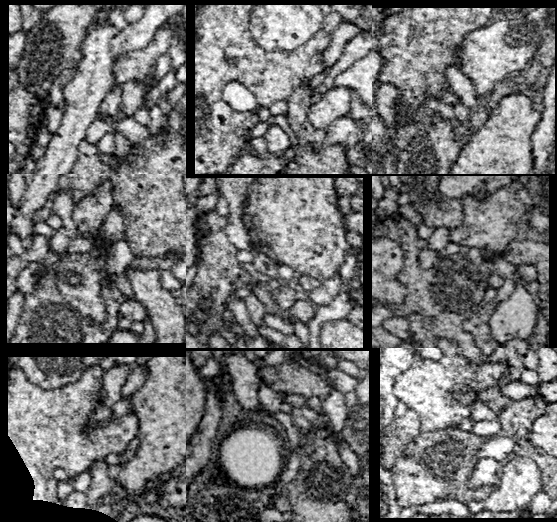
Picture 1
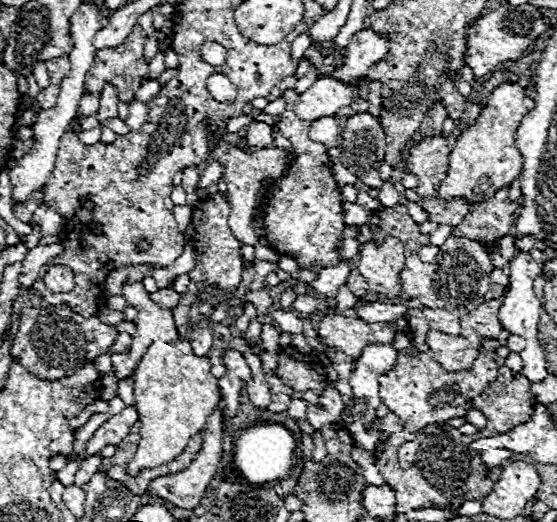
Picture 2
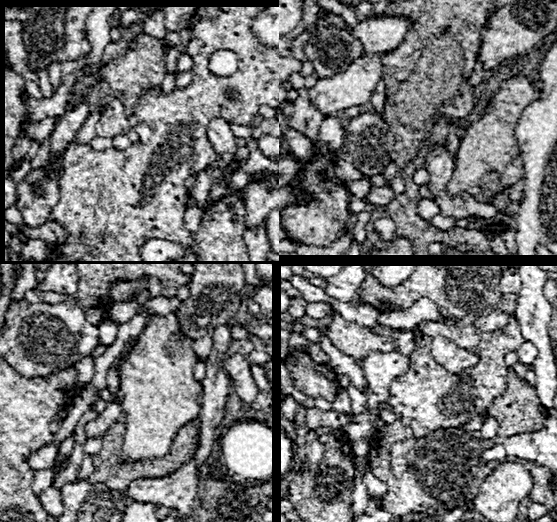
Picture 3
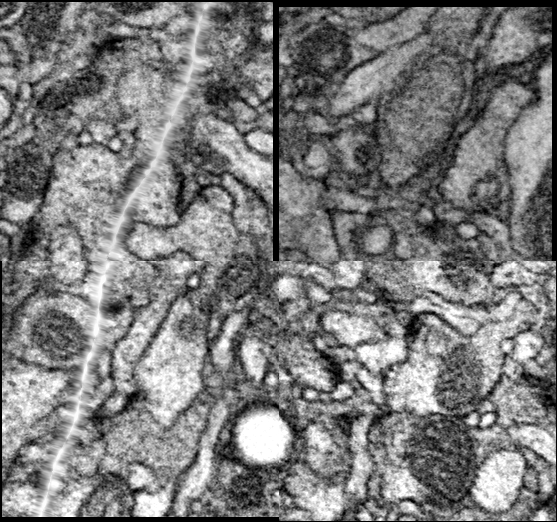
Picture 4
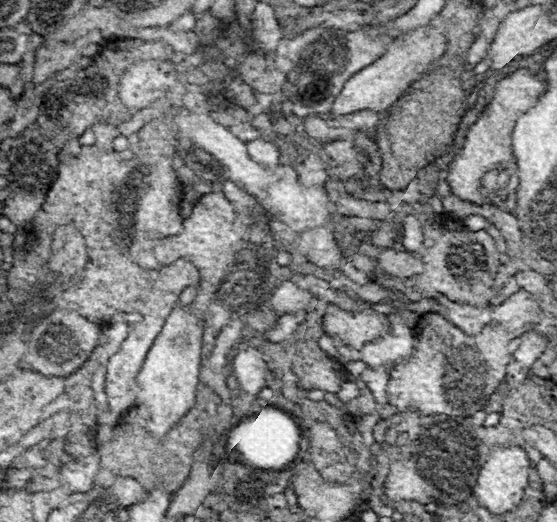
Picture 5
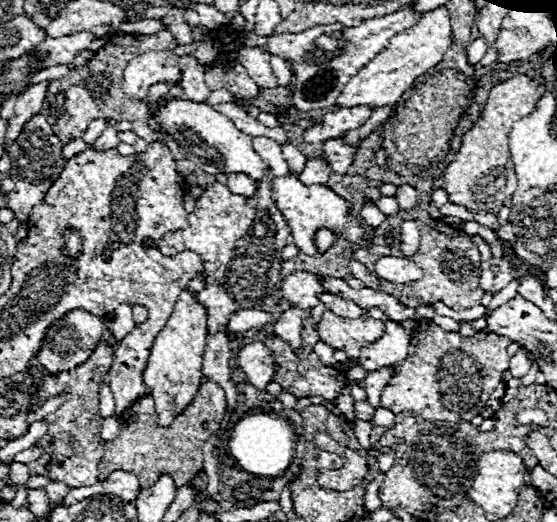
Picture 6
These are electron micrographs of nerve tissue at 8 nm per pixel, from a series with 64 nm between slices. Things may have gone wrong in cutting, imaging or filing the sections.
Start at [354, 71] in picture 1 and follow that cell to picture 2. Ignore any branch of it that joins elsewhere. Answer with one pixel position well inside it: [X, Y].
[366, 49]

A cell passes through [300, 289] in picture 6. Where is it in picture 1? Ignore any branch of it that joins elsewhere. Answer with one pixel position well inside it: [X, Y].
[256, 310]

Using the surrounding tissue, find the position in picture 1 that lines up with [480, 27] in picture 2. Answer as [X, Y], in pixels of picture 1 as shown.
[485, 37]

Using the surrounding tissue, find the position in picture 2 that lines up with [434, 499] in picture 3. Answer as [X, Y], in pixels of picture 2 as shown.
[440, 496]

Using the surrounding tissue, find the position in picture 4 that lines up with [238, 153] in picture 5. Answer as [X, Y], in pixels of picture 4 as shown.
[237, 144]

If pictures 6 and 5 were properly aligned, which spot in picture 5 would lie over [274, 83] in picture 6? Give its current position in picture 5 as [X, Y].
[270, 89]

